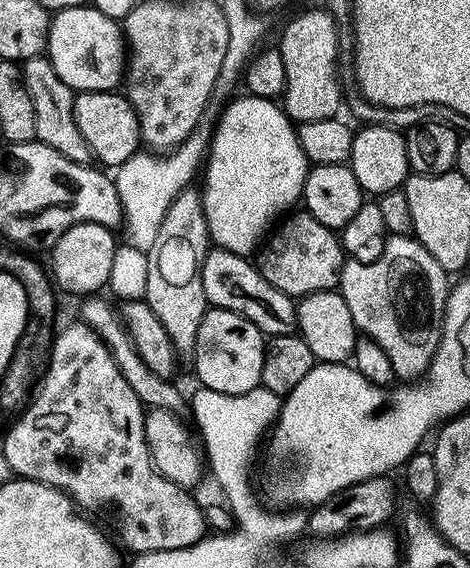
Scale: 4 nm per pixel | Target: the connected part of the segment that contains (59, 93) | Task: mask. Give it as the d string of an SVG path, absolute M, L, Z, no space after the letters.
M46 56L26 59L22 63L21 69L23 83L33 100L33 110L37 116L36 139L44 142L49 148L61 152L61 156L65 156L69 160L84 164L90 163L93 158L92 152L85 144L81 132L77 128L77 120L73 116L76 91L67 86L65 80L61 80L61 76L57 76L51 59Z

